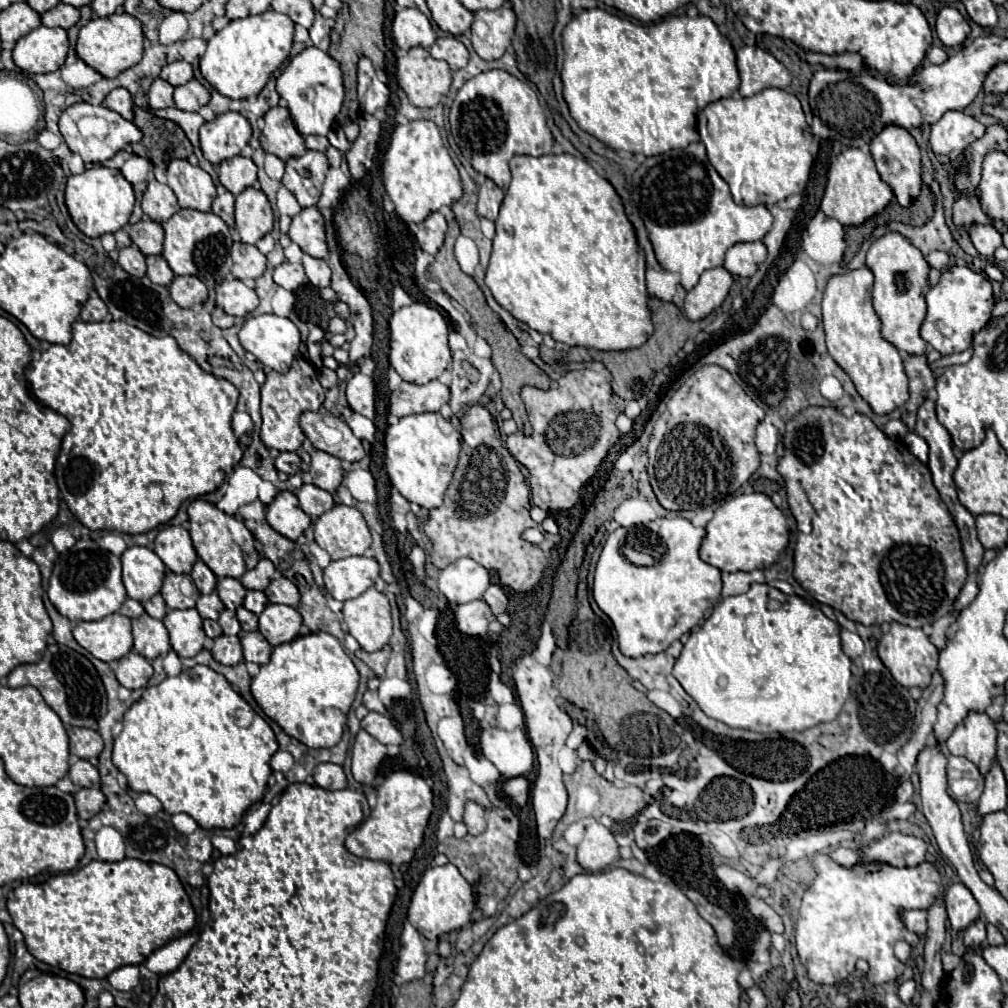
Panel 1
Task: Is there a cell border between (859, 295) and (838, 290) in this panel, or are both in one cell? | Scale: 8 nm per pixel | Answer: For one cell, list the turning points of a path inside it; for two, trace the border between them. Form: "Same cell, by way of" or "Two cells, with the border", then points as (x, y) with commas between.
Same cell, by way of (850, 292)

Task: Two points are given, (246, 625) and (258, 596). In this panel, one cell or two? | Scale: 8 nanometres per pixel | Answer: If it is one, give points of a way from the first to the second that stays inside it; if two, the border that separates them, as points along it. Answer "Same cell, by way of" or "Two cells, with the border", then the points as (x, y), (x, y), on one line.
Two cells, with the border (243, 606), (245, 607), (245, 609), (247, 609), (247, 611), (251, 611), (251, 613), (255, 613), (255, 615), (258, 616)

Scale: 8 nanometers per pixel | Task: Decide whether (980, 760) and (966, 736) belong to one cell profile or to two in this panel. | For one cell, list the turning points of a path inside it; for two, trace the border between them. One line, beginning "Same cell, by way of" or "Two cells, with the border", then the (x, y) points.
Same cell, by way of (972, 749)

